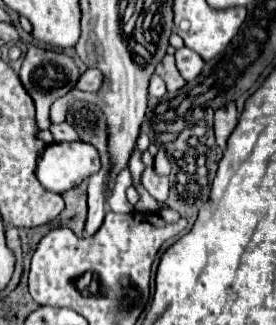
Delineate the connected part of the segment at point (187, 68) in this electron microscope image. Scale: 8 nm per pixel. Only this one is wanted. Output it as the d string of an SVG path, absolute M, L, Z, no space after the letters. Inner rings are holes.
M178 48L176 50L176 66L180 70L180 74L190 82L196 80L196 76L202 72L204 68L204 60L190 48Z

